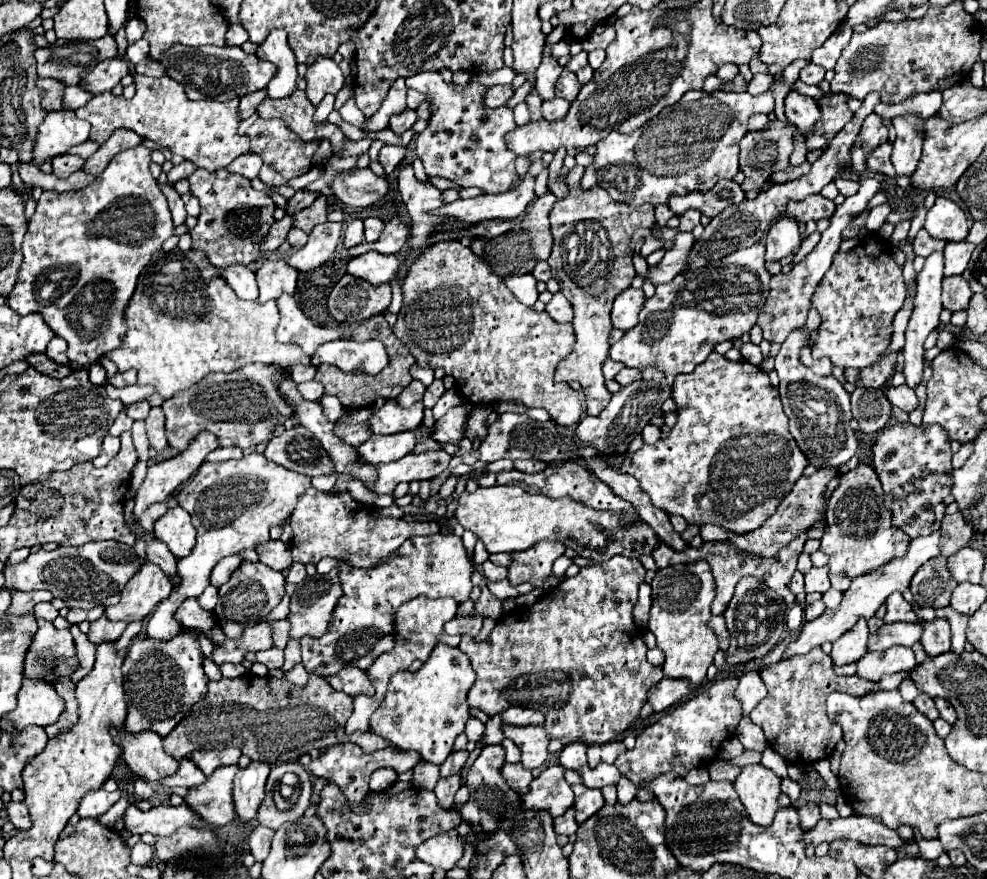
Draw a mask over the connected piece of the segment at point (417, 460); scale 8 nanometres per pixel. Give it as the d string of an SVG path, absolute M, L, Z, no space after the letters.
M422 452L422 454L408 454L396 462L378 464L376 466L376 480L364 482L364 486L374 494L392 494L400 482L412 480L432 480L442 474L446 464L446 452Z

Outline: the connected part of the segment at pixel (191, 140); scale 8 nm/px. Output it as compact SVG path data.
M136 74L134 84L136 84L134 98L124 98L124 96L114 96L112 92L104 92L94 96L86 106L76 110L78 118L88 120L92 124L90 140L102 144L116 128L124 126L128 130L134 130L140 138L148 138L156 144L168 146L172 154L178 154L184 160L204 170L226 168L238 156L250 152L250 138L246 134L242 136L238 134L240 126L238 96L226 102L218 100L194 102L184 94L182 84L168 76L150 78Z

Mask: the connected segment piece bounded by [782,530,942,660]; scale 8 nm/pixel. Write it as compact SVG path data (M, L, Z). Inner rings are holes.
M936 530L928 536L920 536L920 538L914 538L910 540L910 548L908 548L908 554L902 556L902 558L894 558L890 560L890 564L886 564L884 568L878 568L870 574L864 574L864 576L858 576L852 586L844 592L844 598L840 602L838 608L834 610L826 610L822 616L818 616L816 620L812 622L806 622L800 630L800 634L796 636L796 640L792 640L784 654L782 654L782 660L784 658L790 658L790 656L796 656L796 654L806 654L810 652L812 648L818 648L822 646L824 642L836 642L844 632L848 632L856 622L858 618L872 618L876 614L876 610L886 602L886 598L892 594L892 592L904 592L910 588L910 580L914 576L914 572L918 572L918 568L930 560L930 558L938 558L940 556L940 540L942 540L942 532Z

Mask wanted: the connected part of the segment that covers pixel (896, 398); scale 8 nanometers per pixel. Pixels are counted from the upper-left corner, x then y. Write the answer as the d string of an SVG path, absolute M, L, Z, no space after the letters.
M906 384L896 386L896 388L890 386L888 392L886 392L886 396L888 396L888 400L892 404L896 404L898 408L902 408L904 412L912 412L918 406L918 396Z

